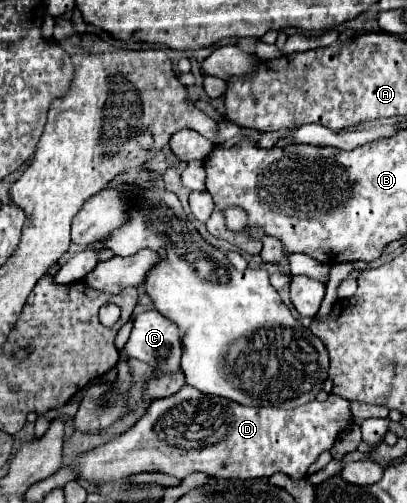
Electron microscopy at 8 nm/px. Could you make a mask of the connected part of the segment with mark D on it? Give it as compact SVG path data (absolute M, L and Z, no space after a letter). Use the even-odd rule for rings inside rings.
M184 385L172 397L152 401L128 431L80 455L74 465L80 469L78 477L88 481L116 481L138 473L166 473L184 479L194 471L242 481L274 473L302 479L318 455L332 449L338 435L350 425L350 401L334 393L322 403L310 401L286 411L278 407L246 407Z

